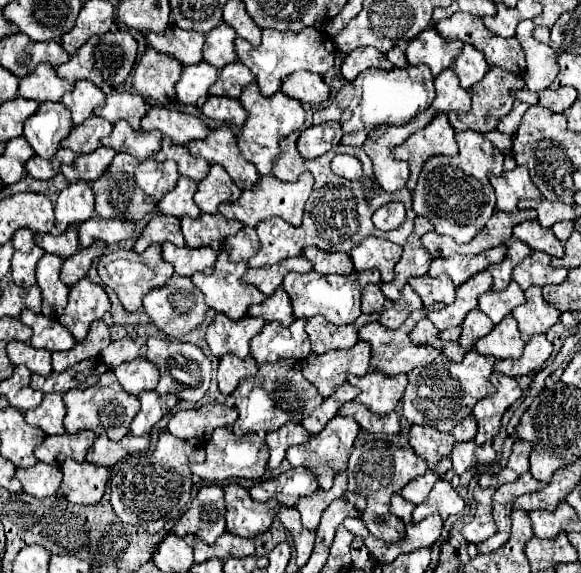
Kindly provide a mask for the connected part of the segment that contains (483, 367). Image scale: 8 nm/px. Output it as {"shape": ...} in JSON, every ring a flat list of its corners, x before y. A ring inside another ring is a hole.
{"shape":[[470,350,462,362,434,360,424,368,416,368,408,374,408,386,402,398,404,416,412,424,428,424,440,432,450,432,460,420,472,414,472,408,480,398,494,394,494,386,490,382,492,372,494,358,482,356,476,350]]}

